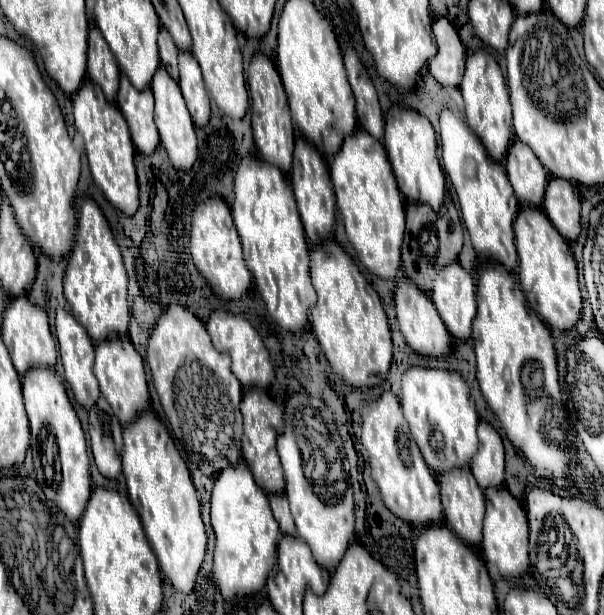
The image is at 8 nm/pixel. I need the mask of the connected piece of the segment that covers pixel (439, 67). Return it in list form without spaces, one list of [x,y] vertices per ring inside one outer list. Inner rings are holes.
[[[436,18],[432,32],[438,44],[438,54],[430,60],[428,70],[442,86],[458,86],[462,82],[466,50],[456,28],[448,18]]]

